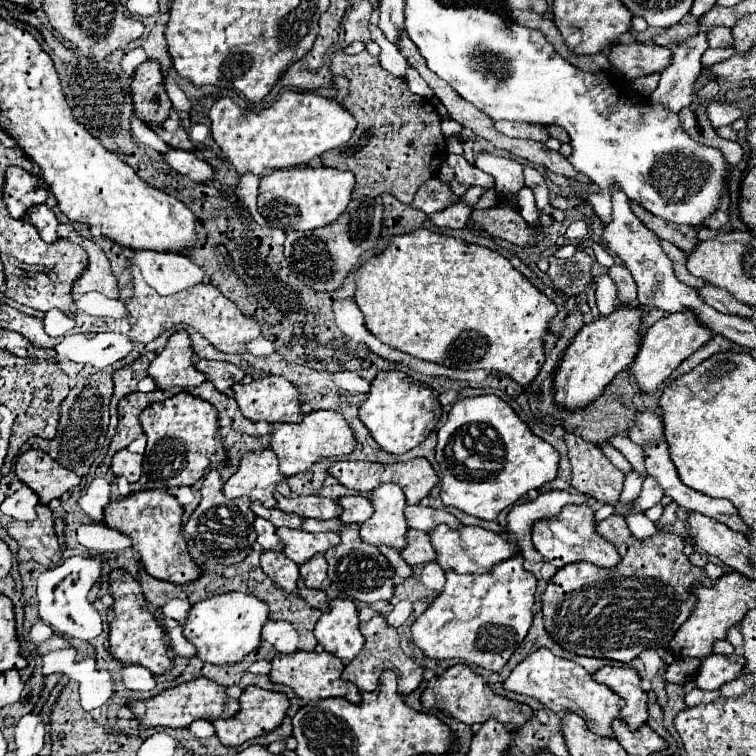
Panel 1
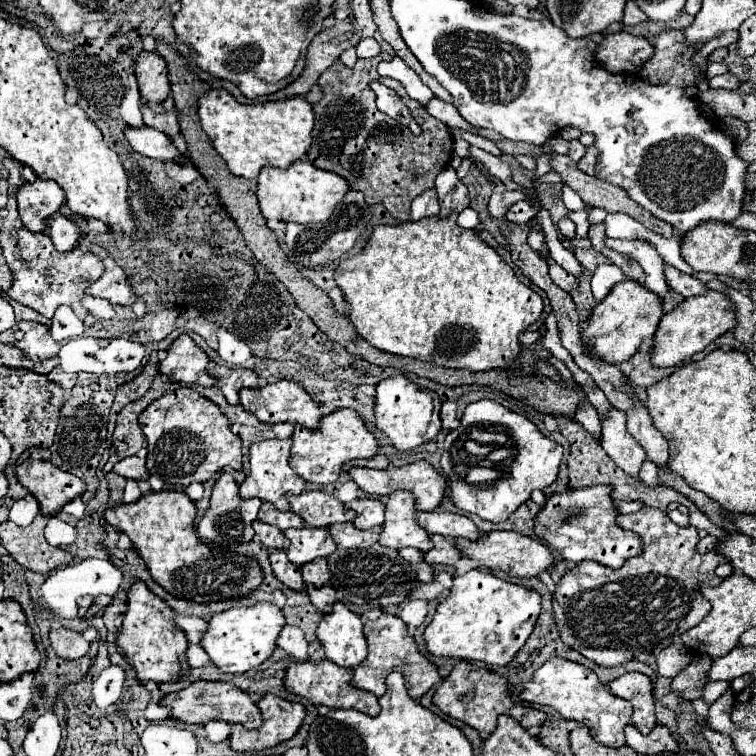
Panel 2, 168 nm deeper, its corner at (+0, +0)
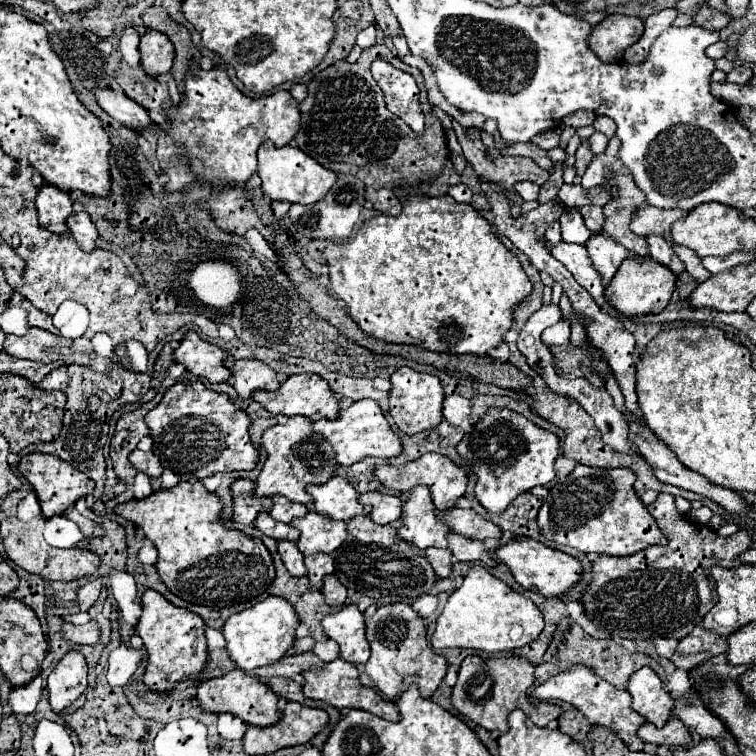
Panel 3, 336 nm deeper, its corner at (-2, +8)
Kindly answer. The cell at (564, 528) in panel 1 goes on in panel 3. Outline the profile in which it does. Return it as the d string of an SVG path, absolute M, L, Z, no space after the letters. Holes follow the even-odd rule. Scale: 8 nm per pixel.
M577 464L565 482L555 484L545 498L537 524L541 534L585 554L631 556L653 544L667 544L655 518L633 490L635 474L627 468L589 468Z

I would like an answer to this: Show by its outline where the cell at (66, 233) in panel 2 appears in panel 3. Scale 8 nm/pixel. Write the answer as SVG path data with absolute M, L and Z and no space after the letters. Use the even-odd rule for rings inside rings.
M77 212L77 214L73 214L73 216L69 218L67 226L69 226L69 232L71 232L71 236L75 238L75 242L77 242L85 252L93 252L93 250L97 248L97 238L99 238L99 234L97 234L97 228L95 228L95 224L91 222L91 218L89 218L87 212Z

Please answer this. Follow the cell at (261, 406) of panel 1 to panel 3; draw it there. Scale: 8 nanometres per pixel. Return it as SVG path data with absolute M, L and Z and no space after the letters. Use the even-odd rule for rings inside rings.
M297 374L297 376L289 376L279 390L275 392L265 392L265 390L257 390L253 394L253 400L259 402L263 408L267 408L271 414L283 414L283 416L307 416L307 418L329 418L335 420L339 416L339 400L333 394L333 390L329 388L329 384L317 376L317 374Z

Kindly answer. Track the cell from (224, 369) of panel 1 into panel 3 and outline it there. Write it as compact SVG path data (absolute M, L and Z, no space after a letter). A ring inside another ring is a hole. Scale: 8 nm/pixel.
M229 358L225 362L225 366L231 370L233 378L231 378L231 384L233 388L237 390L239 398L251 398L251 394L255 390L277 390L281 386L281 382L277 380L277 372L273 368L269 368L267 364L263 364L261 360L233 360Z

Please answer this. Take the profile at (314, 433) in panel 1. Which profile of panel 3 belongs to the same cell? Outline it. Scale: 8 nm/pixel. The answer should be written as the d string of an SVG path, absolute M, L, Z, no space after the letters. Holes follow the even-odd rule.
M357 400L347 410L341 410L341 416L337 420L317 420L313 422L313 428L331 442L333 450L337 450L337 462L341 466L351 466L355 462L361 462L369 456L375 458L393 458L403 452L403 444L399 436L391 430L389 422L385 420L381 408L373 400Z

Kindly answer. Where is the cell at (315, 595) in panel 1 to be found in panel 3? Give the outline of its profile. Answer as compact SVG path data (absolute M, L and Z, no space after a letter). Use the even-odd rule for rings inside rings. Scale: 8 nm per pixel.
M335 576L325 578L325 584L323 584L321 592L325 596L325 602L329 606L335 606L335 608L341 608L345 604L345 600L347 600L347 588Z

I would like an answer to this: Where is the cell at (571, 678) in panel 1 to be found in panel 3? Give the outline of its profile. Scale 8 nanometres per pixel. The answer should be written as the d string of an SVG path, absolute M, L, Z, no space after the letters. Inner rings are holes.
M575 666L569 672L557 674L553 678L549 678L545 684L541 684L539 688L533 690L533 698L539 702L549 702L549 700L563 700L573 704L585 718L589 718L591 724L601 724L609 730L615 730L615 734L629 746L629 750L643 750L643 740L637 736L637 730L641 728L641 724L645 724L647 720L637 714L631 708L631 696L627 690L617 690L613 684L605 682L603 678L597 678L593 672L585 670L583 666Z

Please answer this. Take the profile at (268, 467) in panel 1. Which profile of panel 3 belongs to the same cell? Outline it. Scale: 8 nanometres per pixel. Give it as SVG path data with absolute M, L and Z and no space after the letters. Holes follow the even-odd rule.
M291 416L285 424L271 426L263 432L261 448L267 450L267 462L257 478L257 496L275 496L281 494L291 502L311 504L313 498L305 492L307 484L325 484L329 478L335 476L339 464L335 460L335 452L331 444L313 430L313 420L305 416ZM297 452L309 452L309 464L303 464Z

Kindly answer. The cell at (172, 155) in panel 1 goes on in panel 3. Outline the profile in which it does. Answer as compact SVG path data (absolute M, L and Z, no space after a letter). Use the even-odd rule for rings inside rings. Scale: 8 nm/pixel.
M95 88L95 100L111 118L119 120L131 130L153 126L151 118L147 116L147 110L121 92L115 92L111 88Z

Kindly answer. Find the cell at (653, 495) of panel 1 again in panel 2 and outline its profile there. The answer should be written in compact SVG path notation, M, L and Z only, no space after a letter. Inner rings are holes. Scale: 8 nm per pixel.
M649 460L643 462L643 468L641 468L641 480L649 486L649 488L655 488L661 484L659 480L659 468L655 464L651 464Z

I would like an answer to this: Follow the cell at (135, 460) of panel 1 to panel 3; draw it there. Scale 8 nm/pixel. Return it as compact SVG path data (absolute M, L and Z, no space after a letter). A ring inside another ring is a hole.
M135 450L131 456L129 456L131 464L139 470L139 472L145 472L149 474L151 478L159 478L163 474L163 466L159 462L159 458L153 454L153 452L141 452L141 450Z

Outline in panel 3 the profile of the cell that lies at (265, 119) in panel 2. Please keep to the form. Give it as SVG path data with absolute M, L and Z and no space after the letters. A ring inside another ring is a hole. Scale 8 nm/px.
M219 66L211 70L189 70L185 74L185 92L179 104L165 102L163 112L169 118L167 128L159 128L157 160L167 174L167 190L179 192L195 180L209 182L211 186L231 186L247 182L257 170L257 148L265 140L273 140L275 146L289 144L299 126L299 104L287 90L277 90L271 96L249 98L245 96ZM187 160L199 160L203 174L189 170Z

